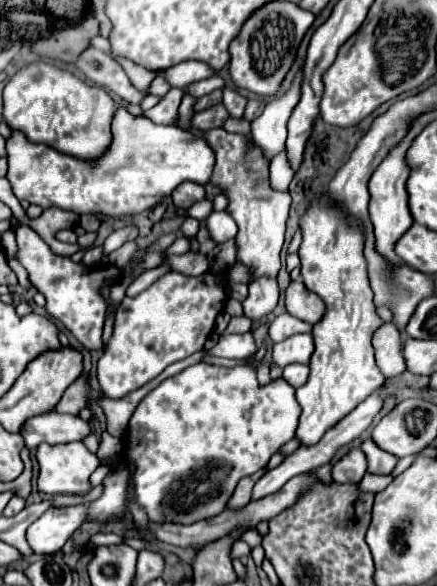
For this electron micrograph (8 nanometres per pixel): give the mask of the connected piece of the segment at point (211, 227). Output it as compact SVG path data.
M222 210L222 212L212 212L206 220L206 230L208 230L208 238L216 244L222 244L226 240L232 240L238 232L238 226L234 222L234 218Z

